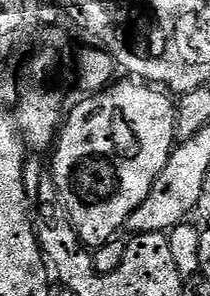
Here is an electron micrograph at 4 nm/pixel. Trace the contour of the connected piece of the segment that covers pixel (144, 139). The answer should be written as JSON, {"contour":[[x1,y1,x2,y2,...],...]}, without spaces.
{"contour":[[143,80,127,81,113,81,107,88,88,96,85,102,78,103,69,114,67,111,51,151,52,178,56,182,72,182,72,223,89,248,104,246,127,227,129,216,150,196,154,180,158,180,162,168,166,168,166,160,178,142,176,102,155,85]]}

